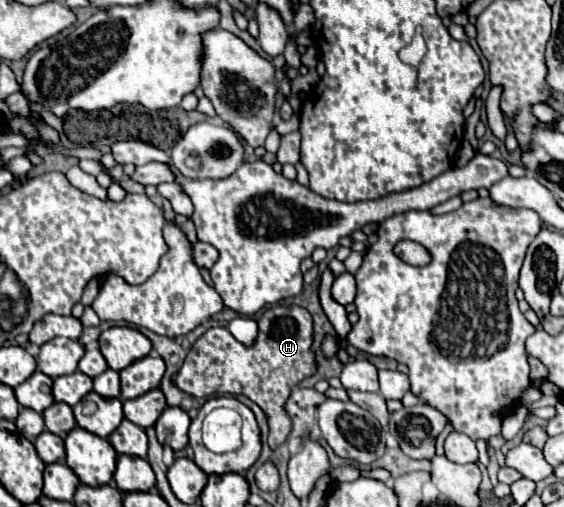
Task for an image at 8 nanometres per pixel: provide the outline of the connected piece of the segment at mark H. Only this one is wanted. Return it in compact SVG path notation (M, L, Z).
M275 306L263 312L263 316L257 320L259 324L259 334L253 342L253 346L245 346L241 342L237 342L233 338L233 334L225 328L209 328L189 350L181 370L175 376L175 384L195 396L195 398L205 398L211 394L243 394L249 400L253 400L267 416L267 424L269 424L269 446L275 450L277 446L281 446L293 424L291 418L285 412L285 402L289 400L291 392L299 386L299 382L307 376L313 376L317 372L317 358L311 350L313 346L313 318L309 314L309 310L301 308L301 306Z

